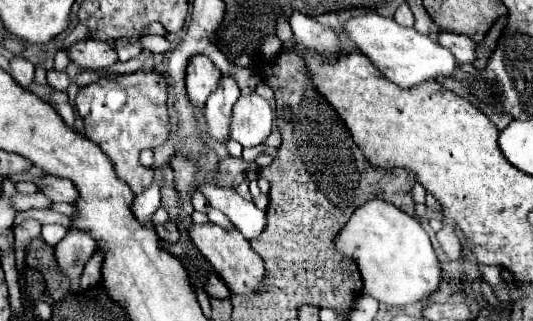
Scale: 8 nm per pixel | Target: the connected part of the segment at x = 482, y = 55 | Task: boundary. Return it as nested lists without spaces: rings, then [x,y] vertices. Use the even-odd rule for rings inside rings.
[[[499,18],[499,20],[493,24],[493,28],[489,30],[489,34],[485,36],[485,40],[483,40],[481,44],[477,44],[477,60],[475,60],[475,66],[477,66],[479,70],[483,70],[483,68],[487,66],[489,56],[493,54],[493,50],[495,50],[495,46],[497,46],[497,40],[499,40],[503,28],[505,28],[505,24],[507,24],[507,20],[505,20],[505,18]]]

